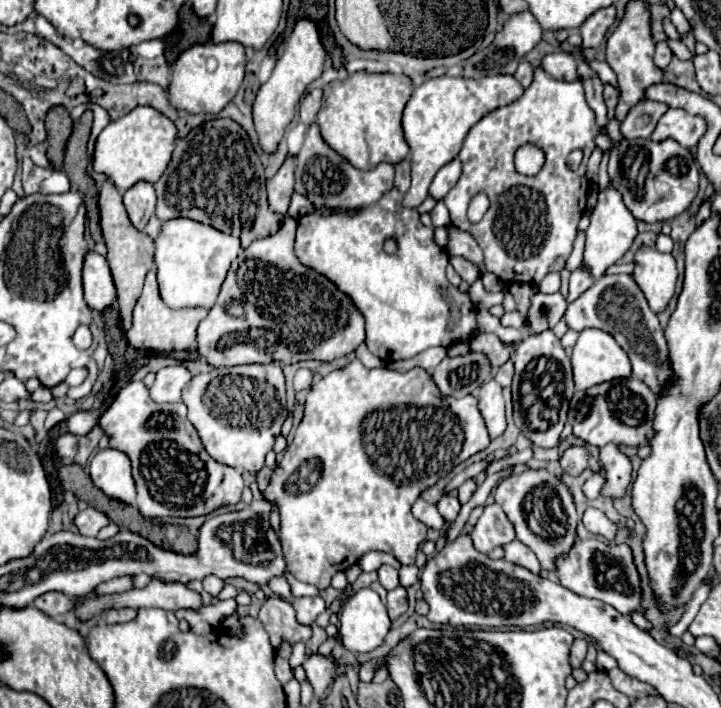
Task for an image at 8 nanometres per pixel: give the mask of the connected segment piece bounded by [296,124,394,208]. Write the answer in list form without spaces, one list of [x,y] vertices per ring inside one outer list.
[[[310,124],[296,166],[296,192],[306,196],[314,206],[364,208],[380,200],[382,194],[394,188],[394,164],[380,162],[372,170],[354,168],[346,158],[332,150],[320,136],[318,124]]]

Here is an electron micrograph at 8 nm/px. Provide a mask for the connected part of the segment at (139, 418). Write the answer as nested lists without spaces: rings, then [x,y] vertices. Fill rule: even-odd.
[[[142,380],[130,382],[120,390],[112,406],[100,418],[100,426],[110,436],[110,446],[128,454],[138,490],[138,508],[142,516],[200,516],[222,504],[240,500],[242,474],[214,460],[206,450],[196,428],[186,418],[184,402],[158,404],[150,398]]]

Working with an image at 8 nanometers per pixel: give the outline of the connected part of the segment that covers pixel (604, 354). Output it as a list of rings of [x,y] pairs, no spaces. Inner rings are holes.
[[[588,328],[580,332],[580,338],[572,352],[572,368],[574,368],[576,390],[586,390],[602,382],[632,376],[632,364],[630,364],[628,354],[618,346],[618,342],[608,332],[602,332],[596,328]]]

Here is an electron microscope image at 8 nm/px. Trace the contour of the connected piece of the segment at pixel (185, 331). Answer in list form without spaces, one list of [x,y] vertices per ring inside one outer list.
[[[152,268],[146,276],[146,284],[142,290],[142,296],[136,302],[134,308],[134,324],[126,332],[126,338],[130,346],[134,348],[146,348],[146,350],[158,350],[158,352],[172,352],[172,350],[188,350],[196,344],[196,328],[200,320],[206,318],[204,308],[188,308],[188,310],[172,310],[168,308],[160,294],[158,294],[158,282],[156,282],[156,268]]]

